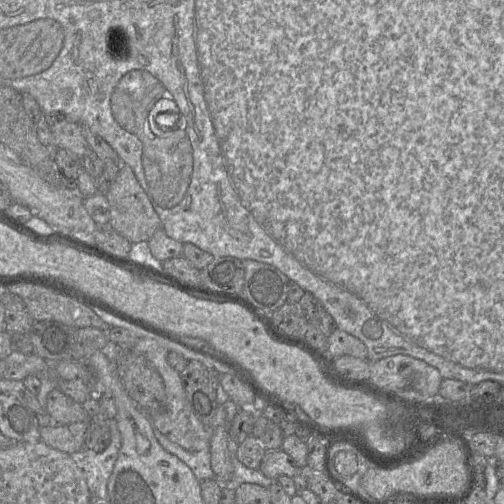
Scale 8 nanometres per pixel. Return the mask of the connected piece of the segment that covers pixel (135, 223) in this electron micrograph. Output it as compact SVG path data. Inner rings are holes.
M123 164L106 194L110 206L109 226L132 244L148 242L162 227L161 220L129 165Z

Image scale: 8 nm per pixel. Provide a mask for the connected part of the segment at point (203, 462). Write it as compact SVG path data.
M155 428L154 435L164 450L175 455L178 459L189 466L199 481L216 480L216 476L211 468L210 449L204 449L199 452L190 452L170 441Z

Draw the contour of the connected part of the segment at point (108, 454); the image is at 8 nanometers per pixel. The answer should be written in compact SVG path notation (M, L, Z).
M116 418L108 420L111 442L100 453L82 449L76 457L78 466L83 470L89 492L93 498L108 499L108 480L121 448L121 434L117 428Z

